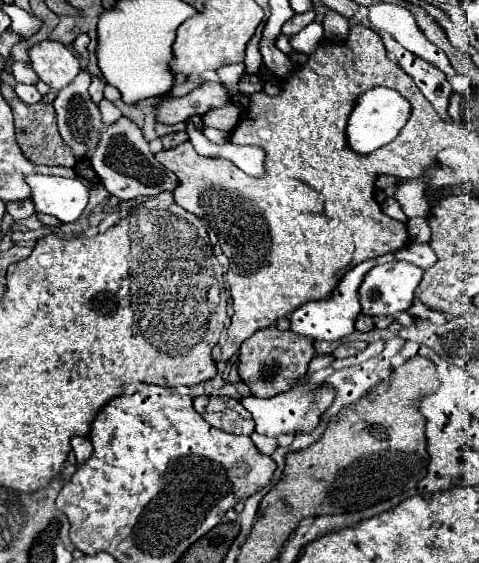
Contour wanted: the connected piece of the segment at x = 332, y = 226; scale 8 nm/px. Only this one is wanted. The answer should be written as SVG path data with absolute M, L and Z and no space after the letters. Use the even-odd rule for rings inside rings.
M353 25L347 41L321 43L307 65L309 71L293 71L281 81L281 95L269 97L265 93L253 93L247 121L239 121L232 131L230 142L261 145L265 149L267 159L263 177L245 175L229 159L201 157L191 141L155 153L163 167L173 171L179 179L179 185L173 191L175 201L193 215L207 217L203 221L217 233L221 249L231 261L227 283L233 297L233 317L227 341L221 347L221 359L231 359L245 339L259 329L275 325L279 317L293 313L309 301L327 299L341 277L355 265L405 247L409 243L407 225L387 217L371 195L377 175L387 171L423 171L423 167L437 163L437 153L441 149L459 143L461 127L443 121L433 111L433 105L421 95L415 81L387 57L385 45L373 29ZM373 87L389 87L401 93L411 103L410 119L389 145L379 147L373 155L353 155L345 139L347 119L357 99Z

